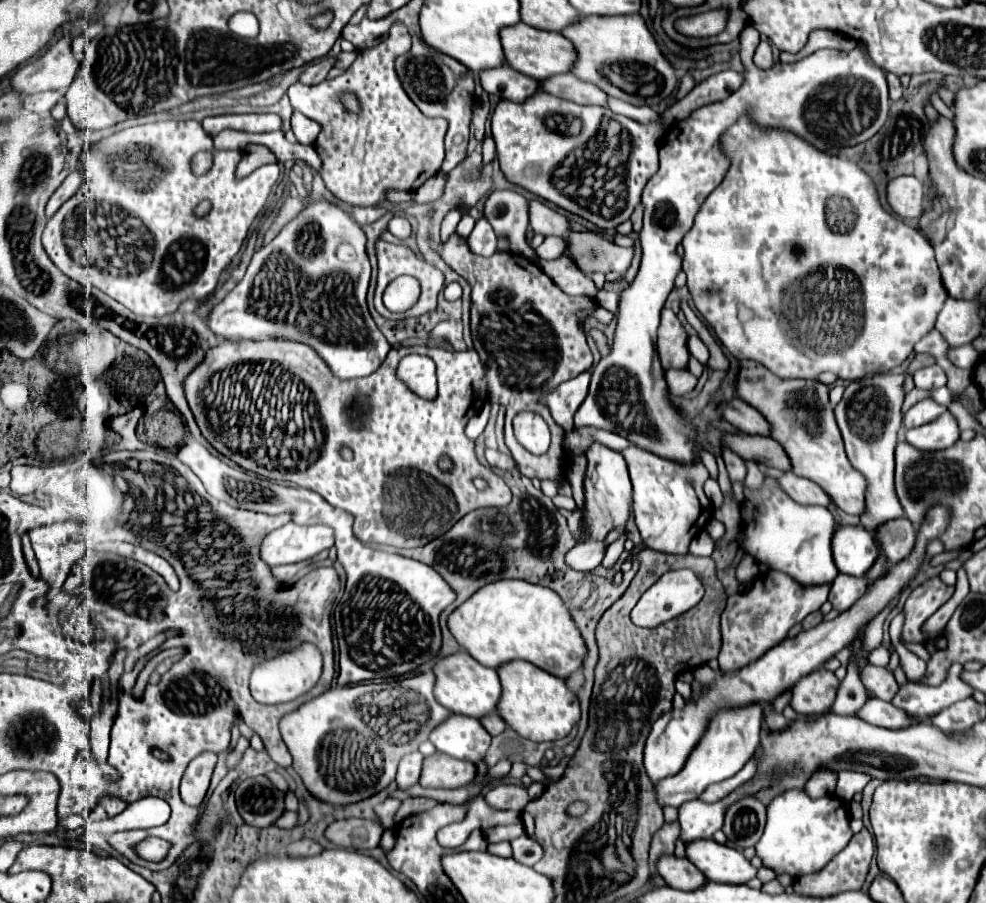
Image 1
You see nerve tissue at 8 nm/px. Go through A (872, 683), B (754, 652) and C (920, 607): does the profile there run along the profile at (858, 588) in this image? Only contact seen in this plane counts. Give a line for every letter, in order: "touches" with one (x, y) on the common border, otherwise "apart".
A: apart
B: touches (828, 591)
C: apart

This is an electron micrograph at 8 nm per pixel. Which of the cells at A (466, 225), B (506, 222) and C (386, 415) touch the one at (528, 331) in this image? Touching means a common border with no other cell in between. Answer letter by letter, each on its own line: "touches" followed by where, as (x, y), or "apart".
A: touches (460, 236)
B: touches (522, 254)
C: touches (480, 360)

